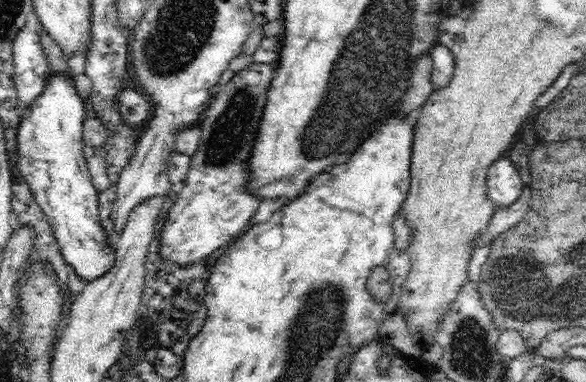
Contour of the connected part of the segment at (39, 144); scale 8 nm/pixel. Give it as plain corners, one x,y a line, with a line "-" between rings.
51,72
46,78
43,92
30,102
28,109
29,116
21,119
17,133
16,157
20,173
28,182
42,213
49,217
50,227
67,264
73,267
73,272
80,278
83,277
87,282
95,280
111,268
116,252
104,231
98,209
98,192
92,183
84,157
82,132
86,117
83,100
69,75

